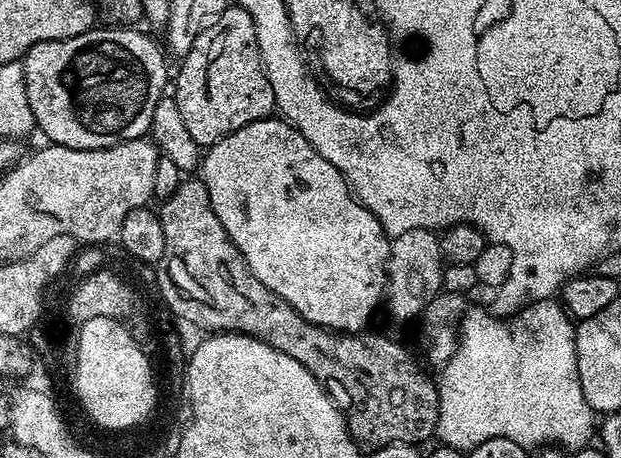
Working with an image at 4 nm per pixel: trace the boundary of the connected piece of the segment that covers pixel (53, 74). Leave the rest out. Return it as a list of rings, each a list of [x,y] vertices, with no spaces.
[[[97,25],[94,26],[87,33],[79,33],[79,37],[67,37],[66,39],[60,39],[59,41],[43,41],[42,43],[36,43],[30,51],[23,56],[23,64],[25,69],[25,79],[26,79],[26,93],[27,99],[30,101],[31,111],[34,113],[34,121],[36,123],[36,130],[38,132],[42,131],[43,134],[46,135],[48,142],[50,144],[59,146],[59,147],[70,147],[71,149],[79,149],[82,151],[83,149],[103,149],[104,147],[110,147],[111,145],[115,145],[116,143],[122,143],[123,141],[131,141],[132,139],[140,139],[142,136],[146,134],[150,130],[152,125],[152,114],[155,113],[155,107],[158,105],[162,96],[166,94],[167,89],[165,89],[165,82],[169,79],[169,71],[165,68],[165,59],[167,60],[166,52],[163,50],[162,44],[160,42],[157,43],[152,39],[149,35],[144,35],[143,32],[137,31],[141,29],[134,29],[129,25]]]

